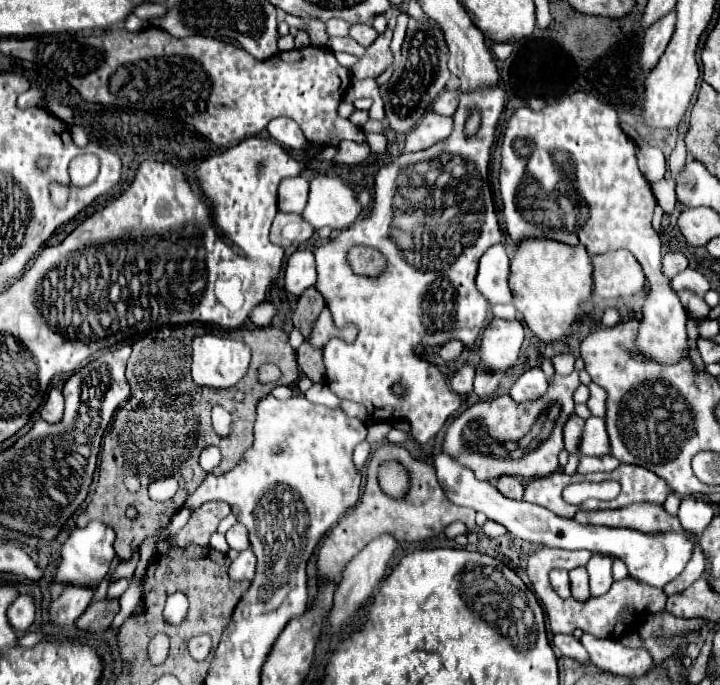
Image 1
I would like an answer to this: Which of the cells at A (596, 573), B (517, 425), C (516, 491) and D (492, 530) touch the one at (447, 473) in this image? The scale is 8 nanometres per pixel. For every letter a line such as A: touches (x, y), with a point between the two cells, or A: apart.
A: touches (605, 554)
B: touches (467, 467)
C: touches (505, 495)
D: touches (500, 524)

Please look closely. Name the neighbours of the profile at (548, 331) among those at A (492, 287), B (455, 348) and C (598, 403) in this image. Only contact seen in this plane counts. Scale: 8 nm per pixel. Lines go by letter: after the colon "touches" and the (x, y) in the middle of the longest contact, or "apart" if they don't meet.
A: touches (507, 282)
B: apart
C: apart

